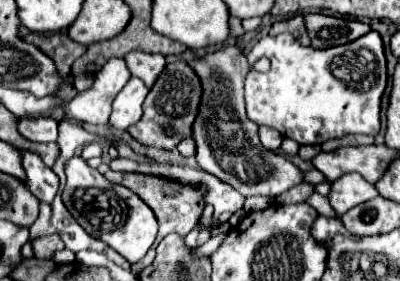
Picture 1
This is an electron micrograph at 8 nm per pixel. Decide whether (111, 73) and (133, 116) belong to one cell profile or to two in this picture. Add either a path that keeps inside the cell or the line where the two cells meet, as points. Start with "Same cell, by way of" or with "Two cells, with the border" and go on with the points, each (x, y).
Two cells, with the border (109, 124), (114, 98), (128, 83), (131, 76)

